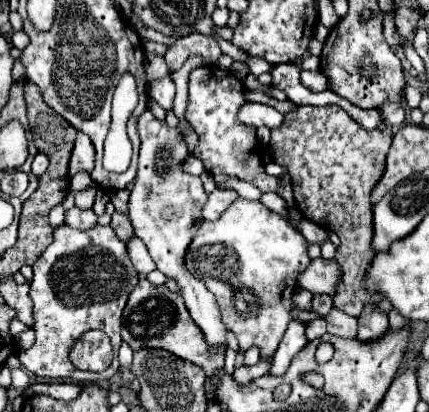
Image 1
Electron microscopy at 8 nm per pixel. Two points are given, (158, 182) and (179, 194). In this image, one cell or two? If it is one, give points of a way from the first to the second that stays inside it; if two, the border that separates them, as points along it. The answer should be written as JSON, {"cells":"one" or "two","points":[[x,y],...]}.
{"cells":"one","points":[[170,188]]}

